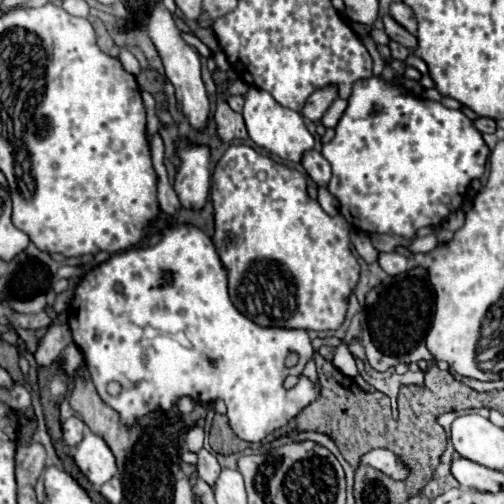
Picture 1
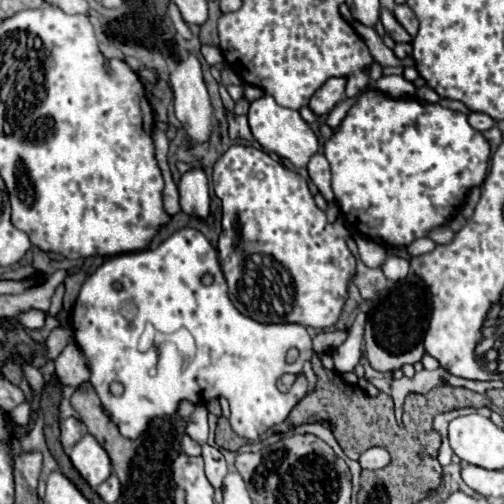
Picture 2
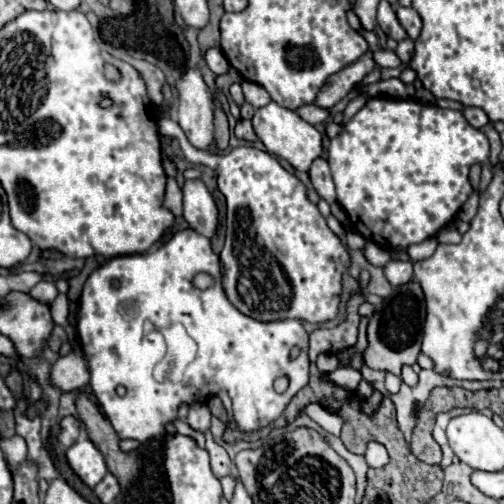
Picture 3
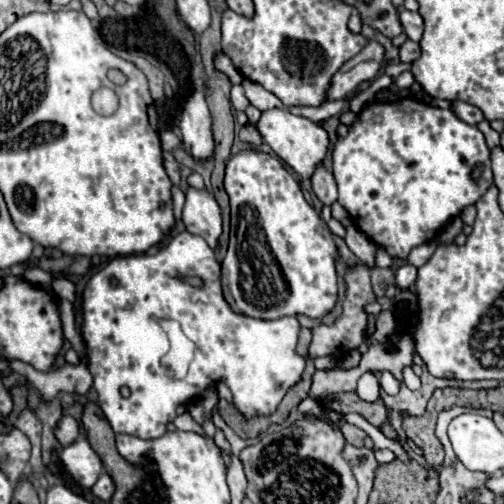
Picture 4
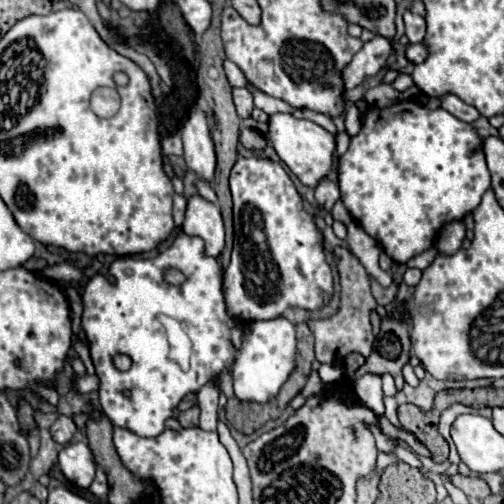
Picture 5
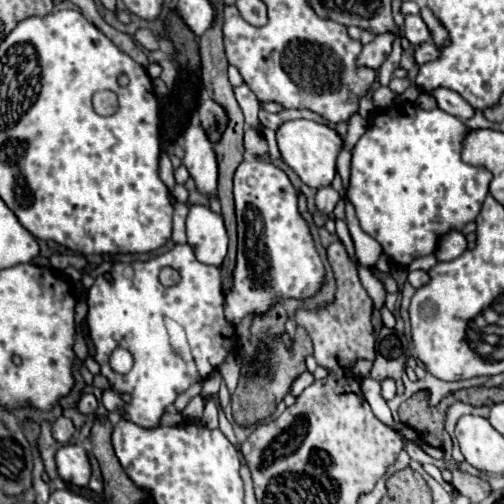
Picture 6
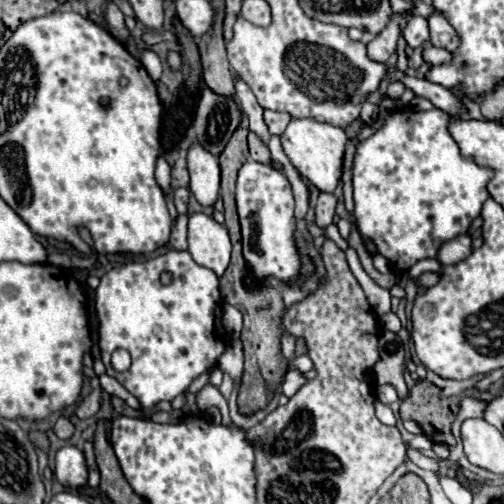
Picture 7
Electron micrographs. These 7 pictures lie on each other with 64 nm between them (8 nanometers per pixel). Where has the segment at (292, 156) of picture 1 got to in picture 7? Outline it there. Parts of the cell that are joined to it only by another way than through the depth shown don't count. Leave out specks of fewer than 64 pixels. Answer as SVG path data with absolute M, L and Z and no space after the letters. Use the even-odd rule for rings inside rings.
M312 118L292 120L282 132L280 142L286 156L290 158L290 162L294 164L294 168L300 172L302 178L306 178L312 186L316 186L322 192L334 192L342 176L342 156L344 156L344 146L348 142L348 136L342 128Z

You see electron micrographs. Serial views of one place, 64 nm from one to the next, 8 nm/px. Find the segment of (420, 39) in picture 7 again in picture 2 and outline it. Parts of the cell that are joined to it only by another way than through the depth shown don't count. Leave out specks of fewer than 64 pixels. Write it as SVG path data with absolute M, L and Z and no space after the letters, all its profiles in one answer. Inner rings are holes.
M396 4L392 12L394 12L396 20L406 28L406 32L408 32L410 36L416 36L416 32L418 32L418 20L416 20L414 12L412 12L406 4Z

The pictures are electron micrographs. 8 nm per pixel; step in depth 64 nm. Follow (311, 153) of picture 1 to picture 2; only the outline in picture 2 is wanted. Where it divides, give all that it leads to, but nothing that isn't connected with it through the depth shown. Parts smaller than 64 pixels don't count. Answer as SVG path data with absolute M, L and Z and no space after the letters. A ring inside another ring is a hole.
M314 154L306 168L308 168L308 174L310 174L312 182L318 186L320 194L328 202L334 200L334 194L332 194L332 188L330 188L330 164L328 164L328 160L322 154Z

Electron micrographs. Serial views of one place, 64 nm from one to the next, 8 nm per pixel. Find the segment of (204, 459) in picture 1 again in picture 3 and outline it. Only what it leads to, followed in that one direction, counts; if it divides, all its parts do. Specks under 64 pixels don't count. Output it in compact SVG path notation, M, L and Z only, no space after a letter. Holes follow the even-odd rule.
M206 434L206 450L210 454L210 464L212 464L212 472L216 472L216 478L224 478L230 474L232 468L232 460L228 458L226 450L218 444L212 442L212 434Z

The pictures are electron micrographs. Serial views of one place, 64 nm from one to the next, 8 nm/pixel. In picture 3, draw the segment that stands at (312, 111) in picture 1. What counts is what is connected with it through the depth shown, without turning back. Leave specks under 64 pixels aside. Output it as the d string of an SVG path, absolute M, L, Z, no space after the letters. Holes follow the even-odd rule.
M366 52L358 62L346 66L344 70L340 70L338 74L332 74L326 84L322 86L322 90L316 96L316 106L320 108L334 108L342 98L346 98L346 94L352 92L352 88L376 66L376 62L372 60L372 54Z

